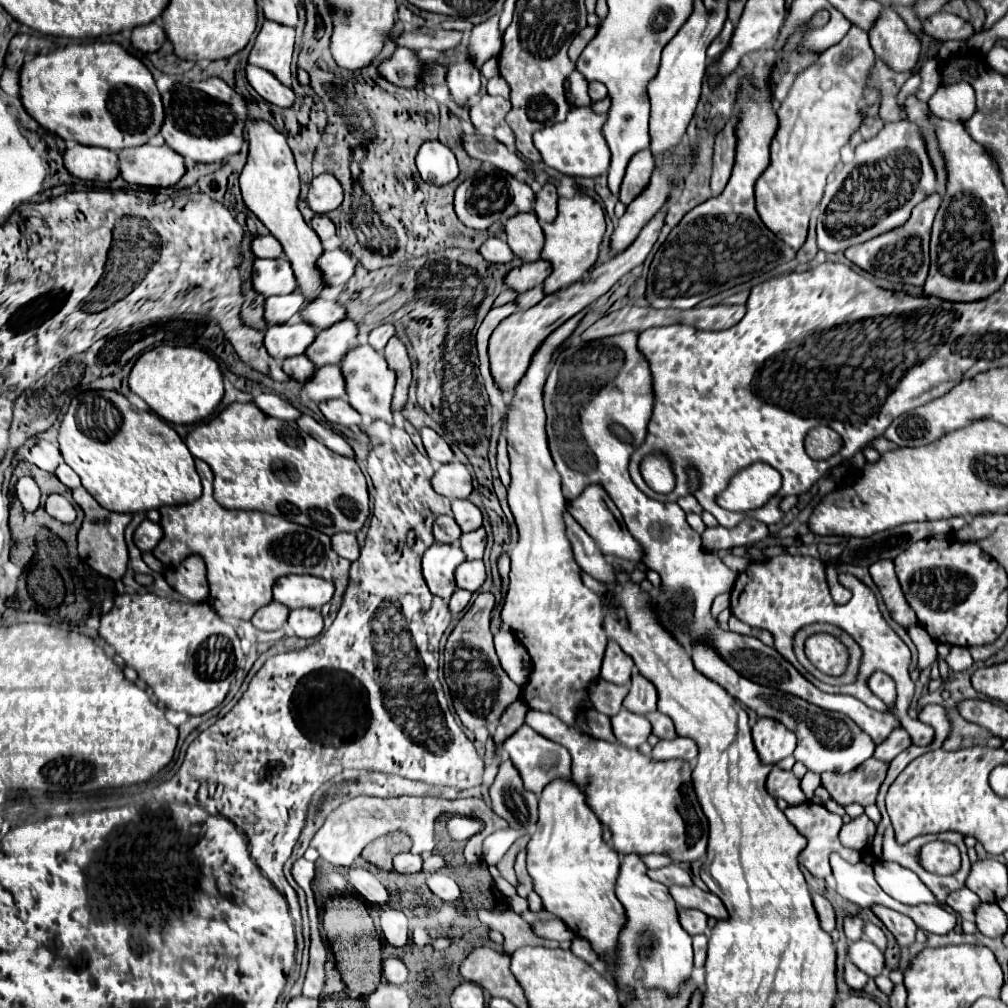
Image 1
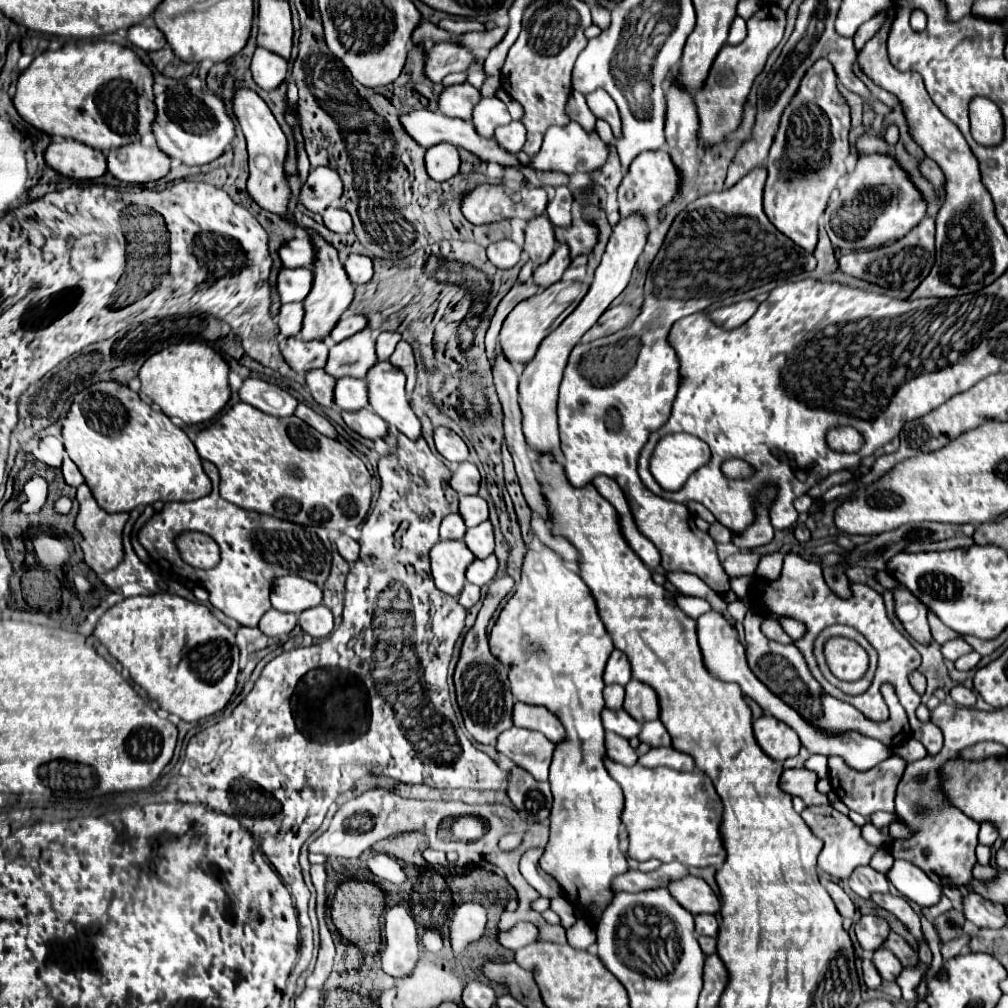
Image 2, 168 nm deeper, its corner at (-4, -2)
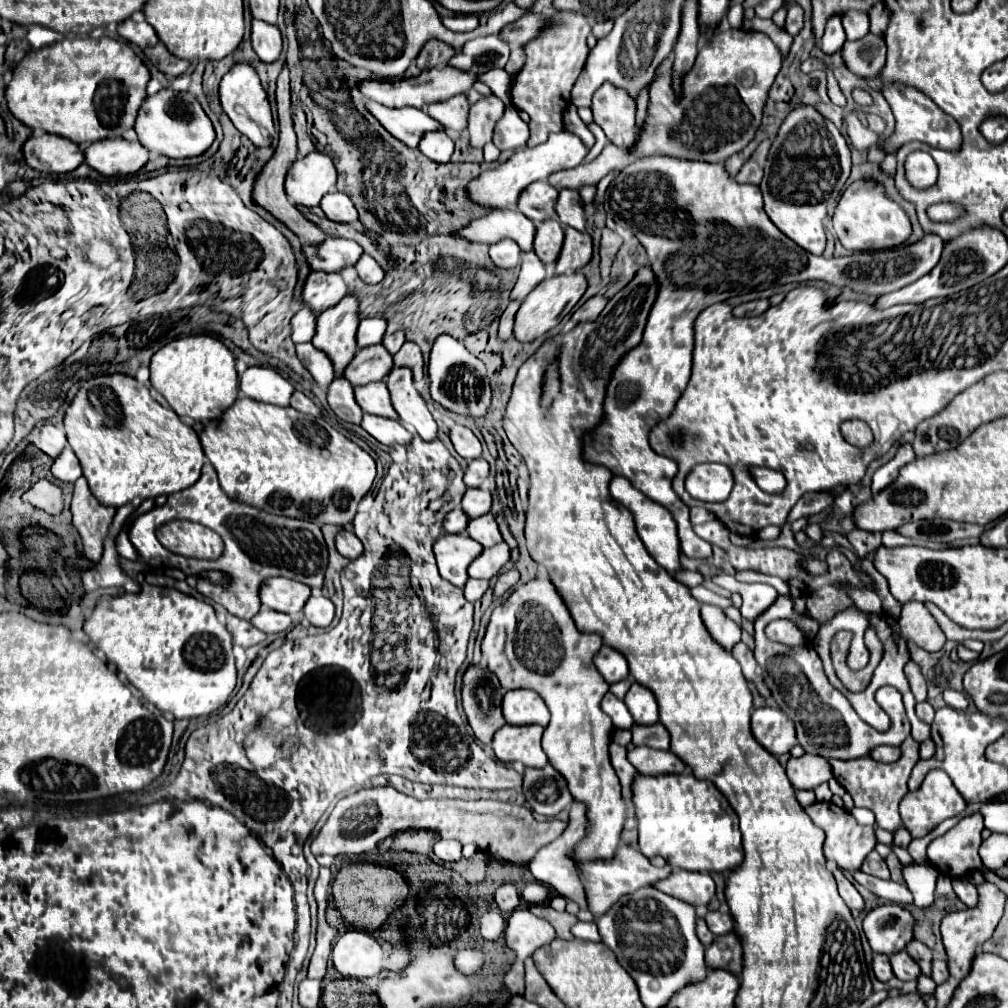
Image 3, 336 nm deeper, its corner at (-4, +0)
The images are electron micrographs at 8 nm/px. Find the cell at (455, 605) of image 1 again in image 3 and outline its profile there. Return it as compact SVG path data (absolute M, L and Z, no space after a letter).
M469 579L465 585L465 597L469 601L477 601L483 597L487 587L489 587L489 581L485 581L485 579Z

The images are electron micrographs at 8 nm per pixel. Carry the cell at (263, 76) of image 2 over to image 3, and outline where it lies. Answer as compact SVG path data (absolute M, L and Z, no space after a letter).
M253 19L251 23L251 41L253 49L259 55L261 61L277 61L281 49L283 49L283 37L275 25L267 25L265 21Z

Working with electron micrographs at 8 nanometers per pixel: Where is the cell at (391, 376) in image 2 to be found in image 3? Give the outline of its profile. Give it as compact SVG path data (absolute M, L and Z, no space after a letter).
M393 367L389 381L387 381L391 399L393 399L393 407L399 413L401 423L413 425L425 441L433 441L433 439L437 439L437 423L435 423L433 415L429 413L425 399L413 387L411 375L413 375L411 369Z

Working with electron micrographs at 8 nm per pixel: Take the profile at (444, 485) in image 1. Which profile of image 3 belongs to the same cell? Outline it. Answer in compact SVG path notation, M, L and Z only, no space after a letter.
M475 459L469 463L465 471L465 485L467 487L481 487L487 481L489 475L489 463L485 459Z

